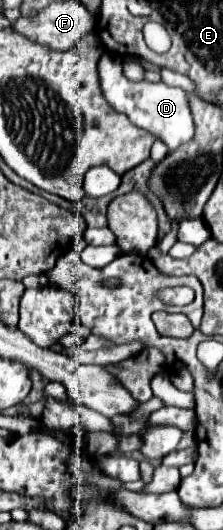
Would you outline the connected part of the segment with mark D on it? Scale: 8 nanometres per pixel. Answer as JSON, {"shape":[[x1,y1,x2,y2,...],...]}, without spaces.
{"shape":[[105,51,97,65,101,89,103,89,103,95,109,101,109,105,115,107,119,113,125,113,137,127,141,127,141,129,153,133,157,139,161,139,169,147,169,151,175,151,177,147,189,143,195,135,195,123,193,123,191,109,189,109,187,91,165,85,165,83,149,83,149,81,133,83,133,81,125,79,125,75,121,71,121,63,123,61,117,53]]}

